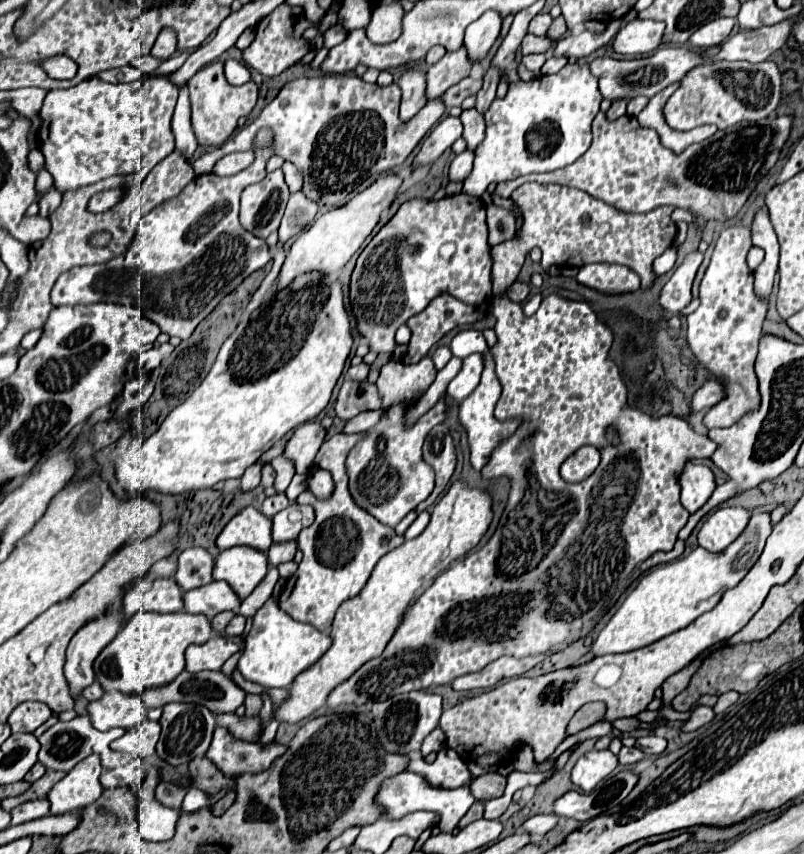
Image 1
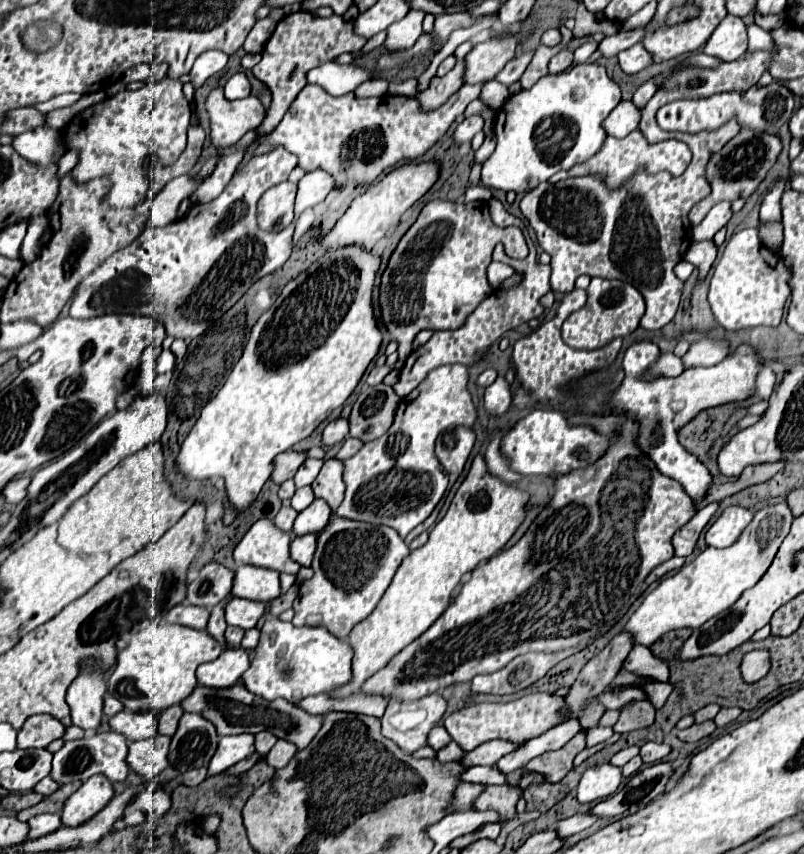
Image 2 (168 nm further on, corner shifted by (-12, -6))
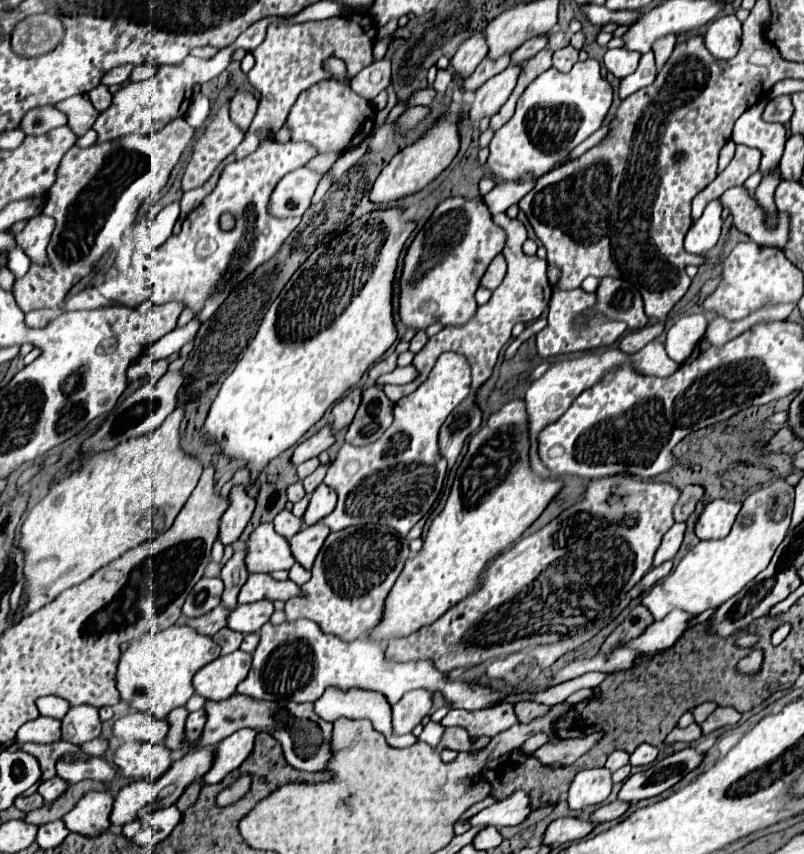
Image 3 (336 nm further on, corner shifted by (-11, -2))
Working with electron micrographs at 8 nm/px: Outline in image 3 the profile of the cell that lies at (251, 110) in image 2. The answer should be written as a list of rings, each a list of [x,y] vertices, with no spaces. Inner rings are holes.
[[[237,93],[229,101],[229,115],[235,125],[239,125],[241,131],[247,131],[255,113],[257,113],[259,101],[251,93]]]

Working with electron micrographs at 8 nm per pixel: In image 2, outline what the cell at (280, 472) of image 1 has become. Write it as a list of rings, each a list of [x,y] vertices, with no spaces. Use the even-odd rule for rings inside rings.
[[[306,459],[302,469],[296,471],[296,487],[304,487],[304,485],[312,485],[312,481],[316,479],[316,475],[320,473],[320,467],[322,467],[322,461],[320,459]]]

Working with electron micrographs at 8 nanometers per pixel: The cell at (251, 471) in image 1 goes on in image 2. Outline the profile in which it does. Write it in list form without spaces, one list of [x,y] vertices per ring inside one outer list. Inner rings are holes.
[[[284,451],[274,459],[274,471],[272,481],[284,483],[286,479],[292,479],[298,467],[306,461],[306,451]]]

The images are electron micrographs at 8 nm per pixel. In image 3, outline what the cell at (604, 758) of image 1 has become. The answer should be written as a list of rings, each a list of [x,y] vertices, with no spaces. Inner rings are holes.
[[[607,767],[583,769],[575,775],[571,789],[569,789],[569,807],[571,809],[585,809],[589,805],[601,803],[609,797],[613,787],[611,771]]]

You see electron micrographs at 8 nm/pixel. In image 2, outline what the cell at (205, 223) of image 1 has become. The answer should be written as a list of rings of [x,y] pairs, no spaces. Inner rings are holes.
[[[276,147],[266,155],[252,157],[246,165],[240,165],[226,185],[226,189],[206,205],[192,205],[188,215],[160,229],[144,229],[138,239],[128,247],[112,253],[100,267],[96,267],[76,289],[70,303],[70,315],[76,319],[90,319],[106,313],[130,313],[130,315],[150,315],[154,319],[162,317],[168,335],[176,339],[196,339],[200,337],[222,313],[226,313],[260,277],[280,269],[292,251],[294,223],[282,233],[262,231],[256,223],[256,203],[264,191],[288,179],[290,171],[298,165],[298,157],[288,153],[284,147]],[[212,273],[212,281],[204,281]]]

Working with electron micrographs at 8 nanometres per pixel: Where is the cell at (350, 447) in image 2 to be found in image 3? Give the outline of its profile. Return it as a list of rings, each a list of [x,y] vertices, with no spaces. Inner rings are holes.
[[[331,461],[325,465],[320,464],[319,467],[308,477],[303,480],[303,487],[307,494],[311,494],[322,482],[331,465]]]

